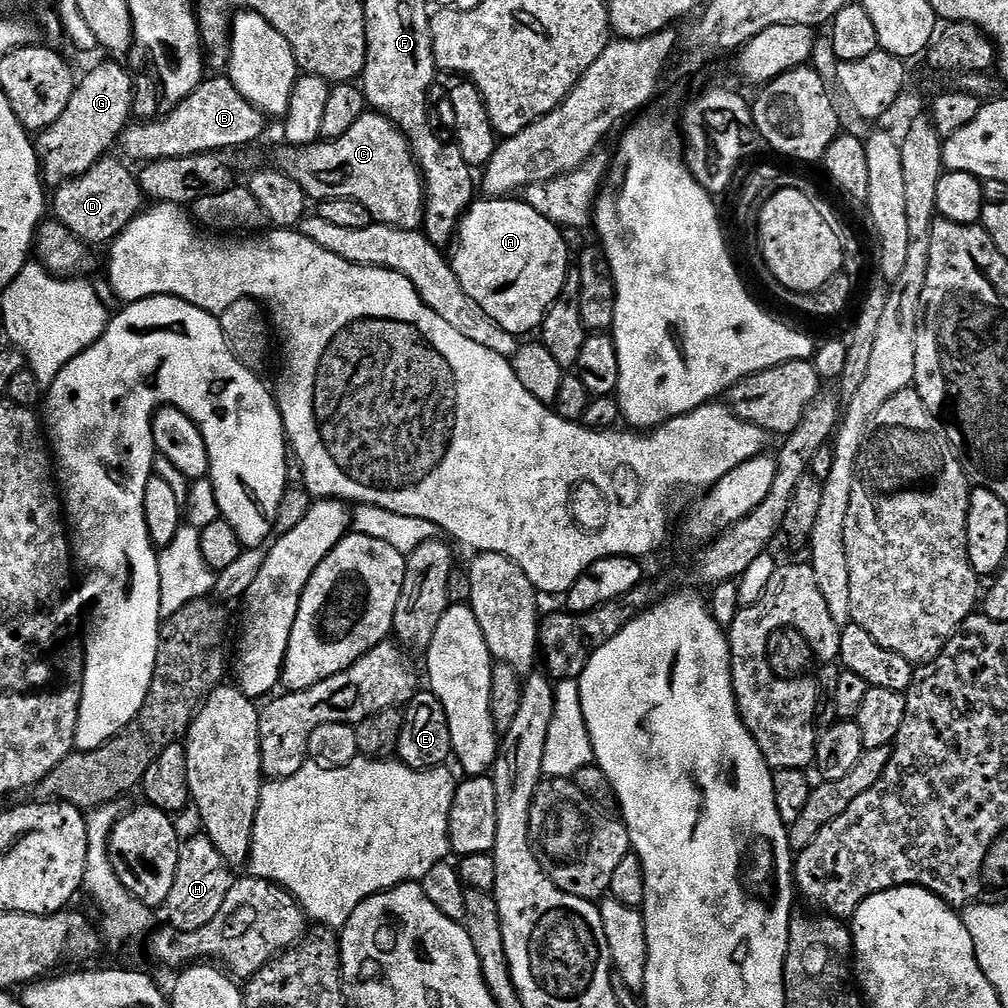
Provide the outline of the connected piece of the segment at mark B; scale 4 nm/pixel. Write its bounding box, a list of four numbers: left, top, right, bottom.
[122,78,264,162]

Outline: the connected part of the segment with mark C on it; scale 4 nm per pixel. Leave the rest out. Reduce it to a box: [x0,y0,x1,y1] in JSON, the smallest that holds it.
[275,110,424,232]

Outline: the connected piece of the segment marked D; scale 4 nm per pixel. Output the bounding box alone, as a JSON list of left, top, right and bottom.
[50,154,146,246]

